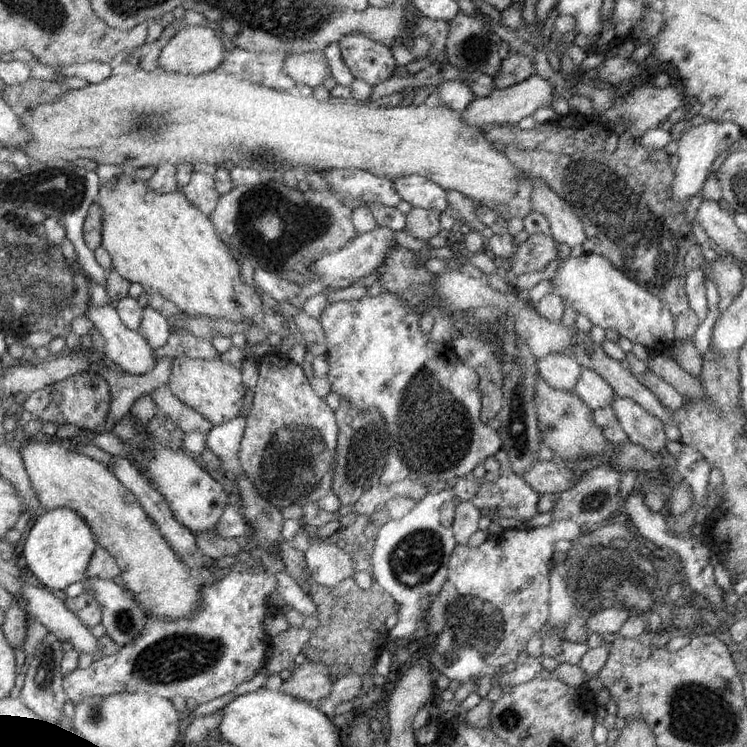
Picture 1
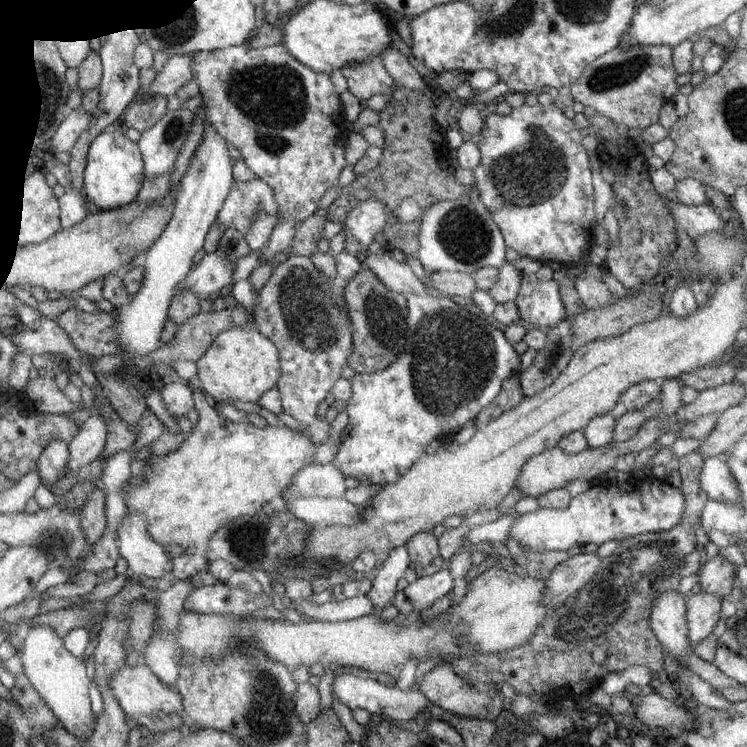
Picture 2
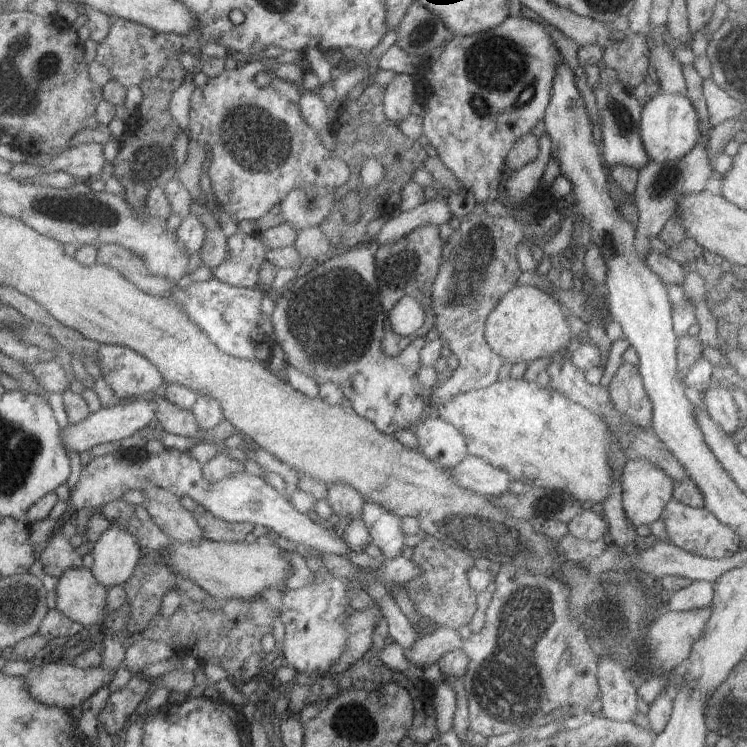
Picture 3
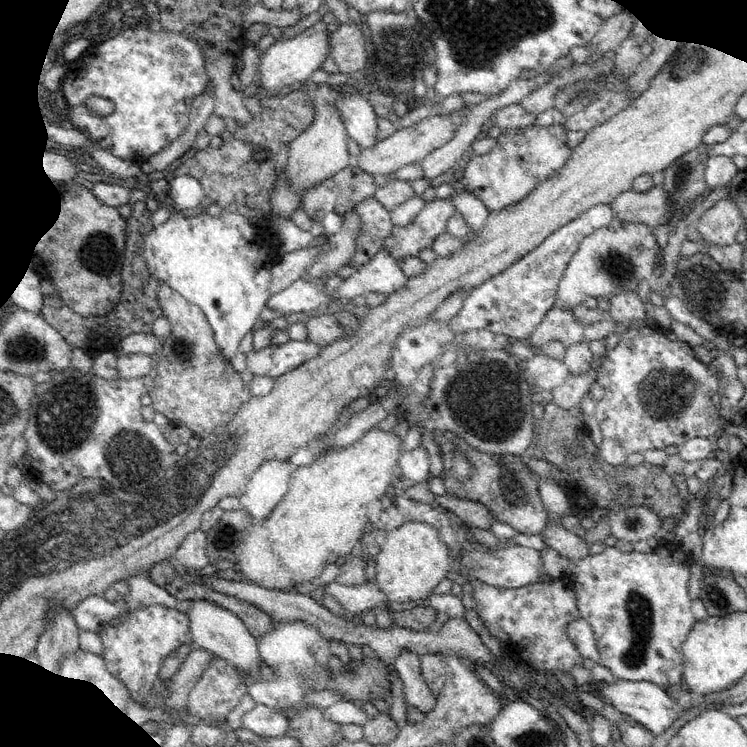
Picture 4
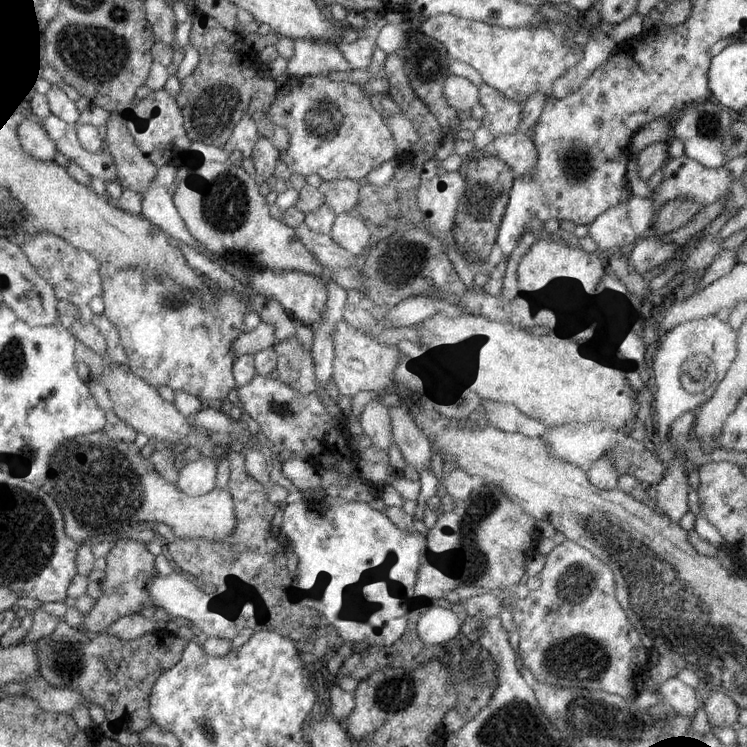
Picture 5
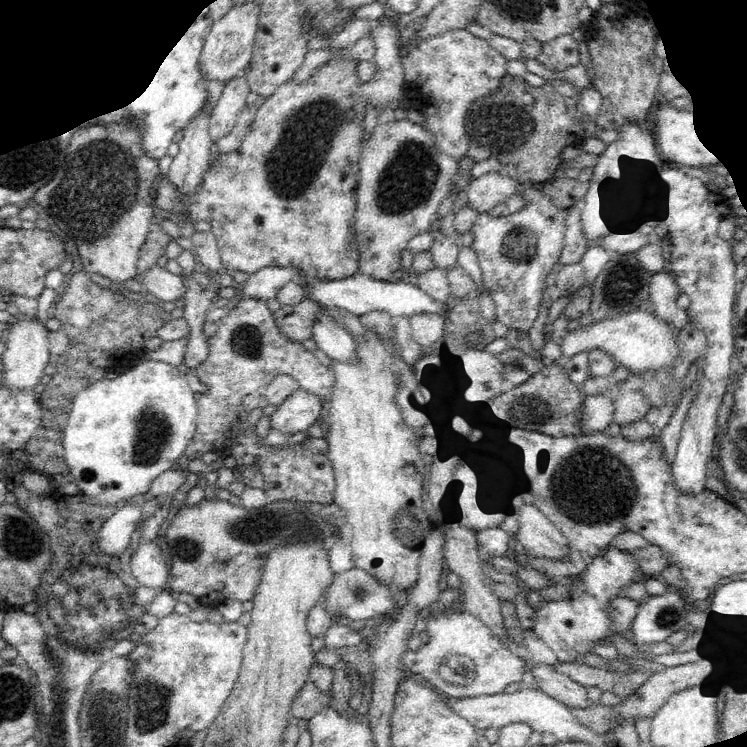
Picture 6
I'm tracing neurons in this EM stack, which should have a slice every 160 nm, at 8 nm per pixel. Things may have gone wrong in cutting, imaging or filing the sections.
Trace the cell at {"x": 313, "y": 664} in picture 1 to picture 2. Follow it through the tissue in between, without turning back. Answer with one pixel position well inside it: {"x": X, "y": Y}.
{"x": 363, "y": 80}

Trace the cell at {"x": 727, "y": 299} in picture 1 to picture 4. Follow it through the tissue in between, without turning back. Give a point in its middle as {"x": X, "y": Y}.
{"x": 346, "y": 53}

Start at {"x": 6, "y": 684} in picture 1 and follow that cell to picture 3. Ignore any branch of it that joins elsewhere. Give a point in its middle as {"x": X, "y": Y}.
{"x": 701, "y": 1}

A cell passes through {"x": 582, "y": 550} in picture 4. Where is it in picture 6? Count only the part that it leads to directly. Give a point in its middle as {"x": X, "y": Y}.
{"x": 629, "y": 404}

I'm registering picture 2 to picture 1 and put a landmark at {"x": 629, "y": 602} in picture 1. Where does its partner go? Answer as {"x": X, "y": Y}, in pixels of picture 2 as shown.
{"x": 681, "y": 217}

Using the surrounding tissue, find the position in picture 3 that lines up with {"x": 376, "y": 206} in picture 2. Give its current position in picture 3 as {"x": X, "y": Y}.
{"x": 396, "y": 172}

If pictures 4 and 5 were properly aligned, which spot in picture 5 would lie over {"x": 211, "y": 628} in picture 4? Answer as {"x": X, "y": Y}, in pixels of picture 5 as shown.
{"x": 705, "y": 446}

